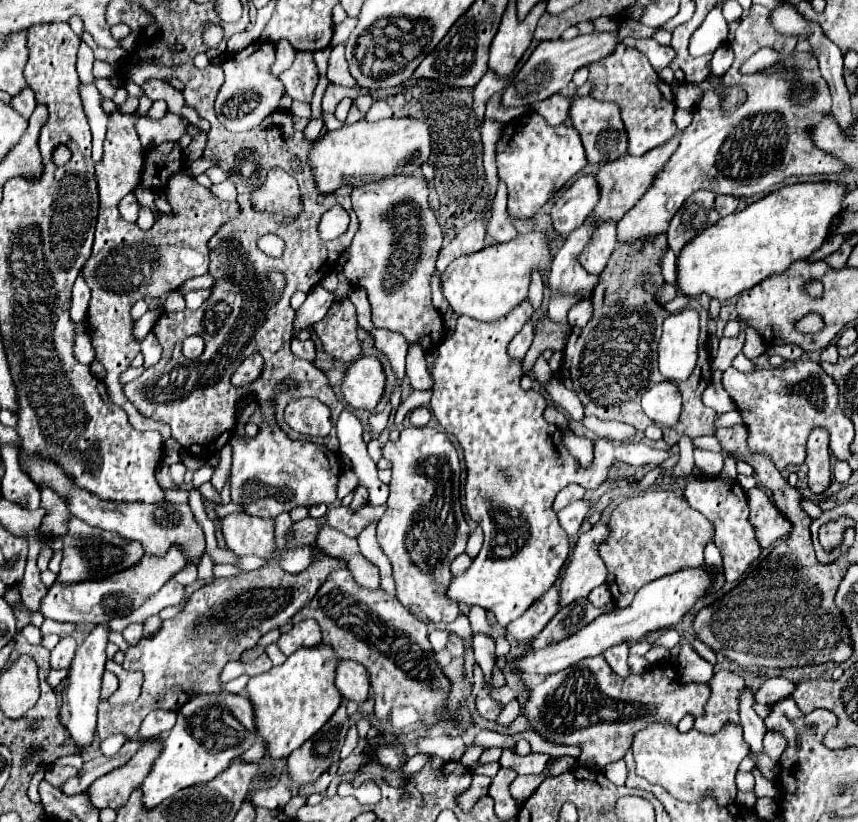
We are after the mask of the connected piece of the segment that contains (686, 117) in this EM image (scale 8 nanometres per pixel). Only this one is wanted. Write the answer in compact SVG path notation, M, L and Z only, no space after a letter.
M676 107L674 121L679 130L684 130L693 119L693 112Z

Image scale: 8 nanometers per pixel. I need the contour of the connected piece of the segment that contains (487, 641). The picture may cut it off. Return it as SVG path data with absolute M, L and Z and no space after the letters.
M474 633L472 647L474 647L474 659L482 667L486 683L490 683L494 671L494 639L484 633Z

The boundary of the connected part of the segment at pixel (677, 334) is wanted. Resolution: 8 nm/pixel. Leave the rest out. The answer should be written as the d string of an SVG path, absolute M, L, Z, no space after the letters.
M684 309L664 321L658 363L668 381L688 381L698 359L698 313Z

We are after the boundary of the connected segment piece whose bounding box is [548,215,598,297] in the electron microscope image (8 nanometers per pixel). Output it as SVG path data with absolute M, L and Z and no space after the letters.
M590 215L580 227L576 227L570 235L566 235L550 267L550 277L548 277L550 291L560 291L572 297L576 291L582 291L582 289L592 291L596 287L598 277L590 275L578 263L578 255L582 253L582 249L586 247L594 231L596 231L596 217Z

